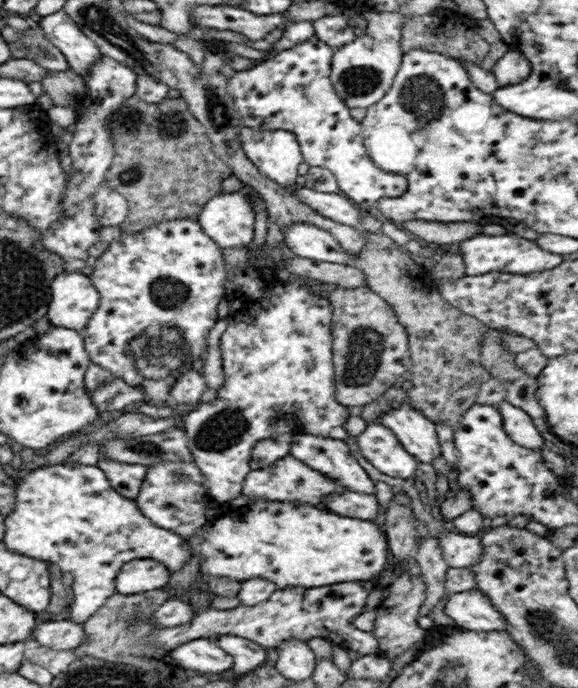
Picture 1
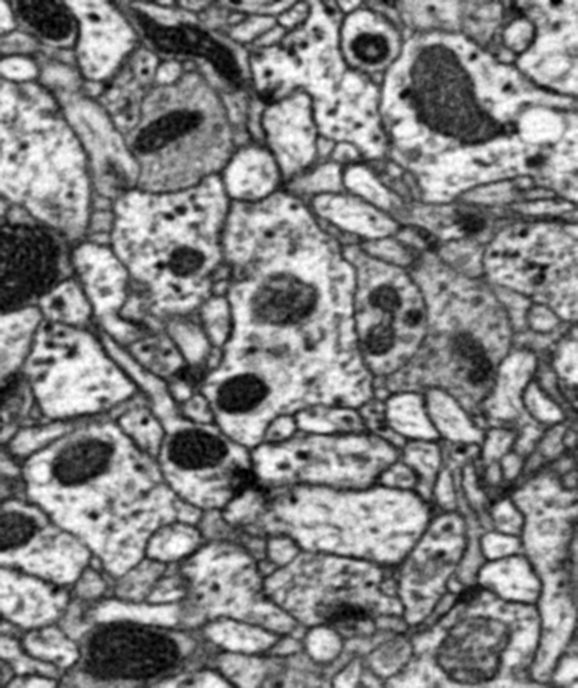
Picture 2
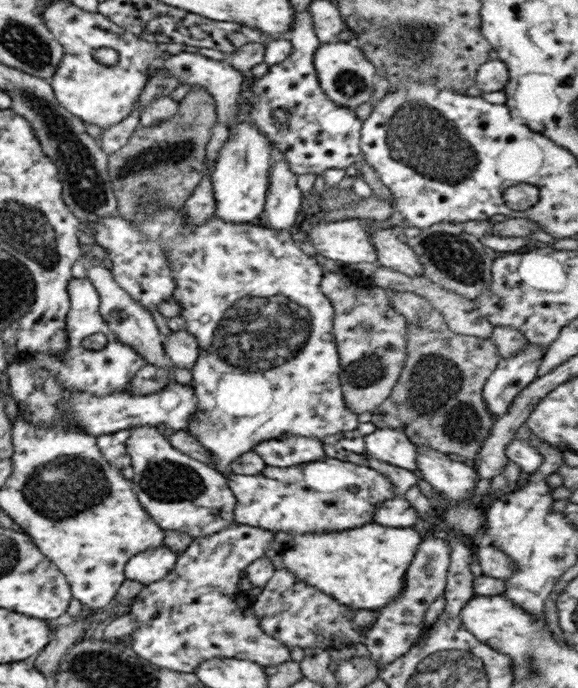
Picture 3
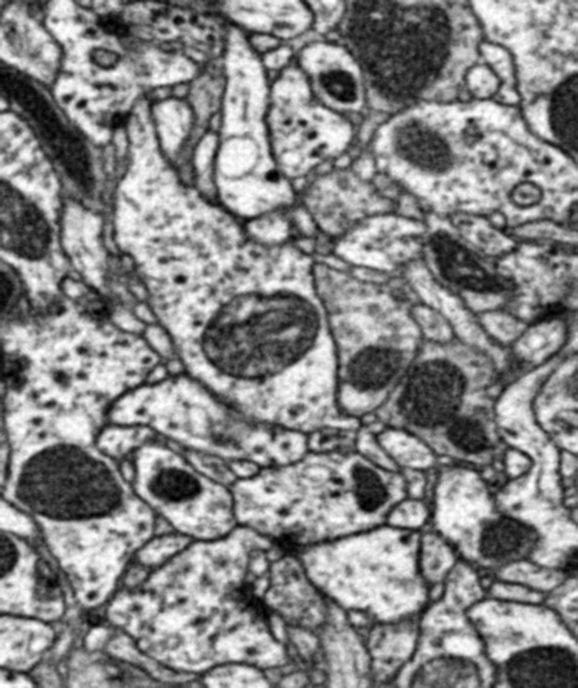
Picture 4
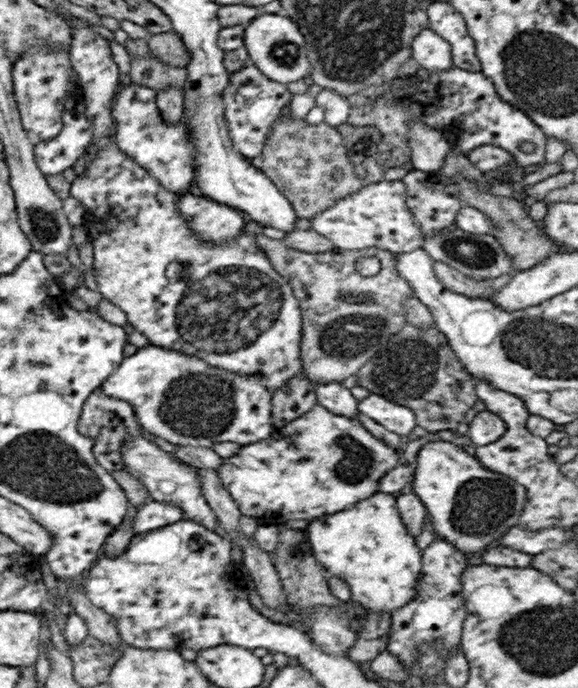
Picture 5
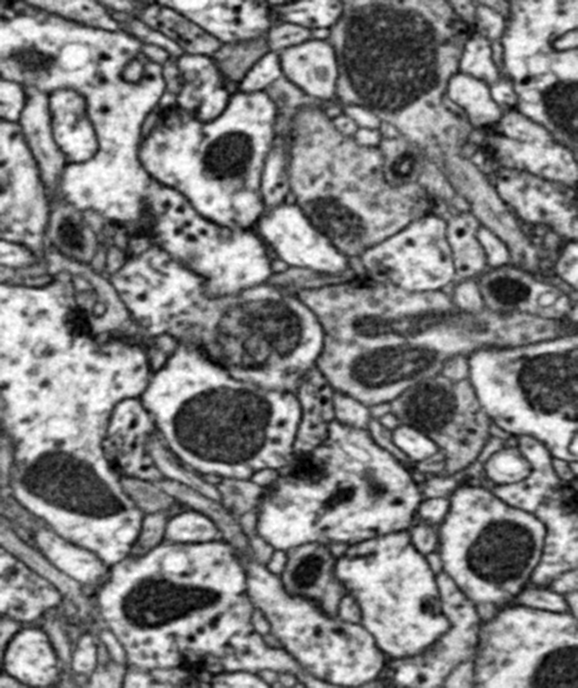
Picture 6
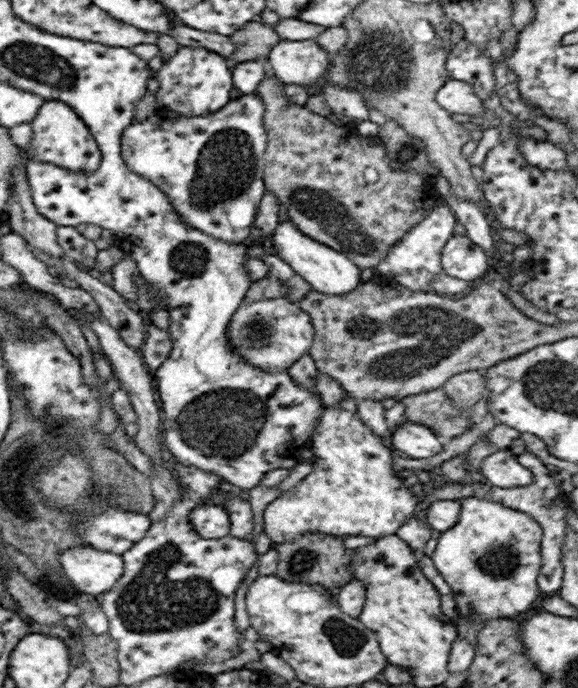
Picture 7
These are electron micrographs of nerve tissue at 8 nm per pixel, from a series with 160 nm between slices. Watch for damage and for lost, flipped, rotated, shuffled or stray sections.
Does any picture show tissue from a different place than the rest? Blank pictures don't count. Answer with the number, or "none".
none

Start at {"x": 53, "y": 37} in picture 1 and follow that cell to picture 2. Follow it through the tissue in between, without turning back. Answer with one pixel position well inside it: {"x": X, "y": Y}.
{"x": 105, "y": 38}

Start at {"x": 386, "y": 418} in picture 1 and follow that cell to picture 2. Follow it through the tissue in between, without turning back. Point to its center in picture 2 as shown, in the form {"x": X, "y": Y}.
{"x": 454, "y": 424}

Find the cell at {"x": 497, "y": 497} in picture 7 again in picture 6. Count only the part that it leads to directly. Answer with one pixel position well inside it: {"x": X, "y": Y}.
{"x": 574, "y": 540}

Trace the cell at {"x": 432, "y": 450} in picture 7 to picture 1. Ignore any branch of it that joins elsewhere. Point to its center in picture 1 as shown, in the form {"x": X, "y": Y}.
{"x": 382, "y": 447}

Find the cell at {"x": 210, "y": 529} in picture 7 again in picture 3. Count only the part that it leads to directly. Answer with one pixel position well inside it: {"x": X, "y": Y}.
{"x": 151, "y": 566}

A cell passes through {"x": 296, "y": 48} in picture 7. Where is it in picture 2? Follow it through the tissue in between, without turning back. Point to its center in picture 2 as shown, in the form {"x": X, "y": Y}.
{"x": 369, "y": 43}

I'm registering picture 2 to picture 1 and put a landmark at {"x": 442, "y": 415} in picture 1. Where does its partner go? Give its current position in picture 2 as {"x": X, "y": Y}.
{"x": 463, "y": 380}

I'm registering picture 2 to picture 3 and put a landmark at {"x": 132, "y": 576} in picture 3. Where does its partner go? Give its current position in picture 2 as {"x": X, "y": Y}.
{"x": 156, "y": 546}

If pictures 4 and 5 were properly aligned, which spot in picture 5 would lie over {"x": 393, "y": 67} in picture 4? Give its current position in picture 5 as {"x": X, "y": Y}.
{"x": 349, "y": 36}

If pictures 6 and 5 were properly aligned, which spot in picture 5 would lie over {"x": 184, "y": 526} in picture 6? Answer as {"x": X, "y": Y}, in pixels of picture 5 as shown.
{"x": 164, "y": 505}

